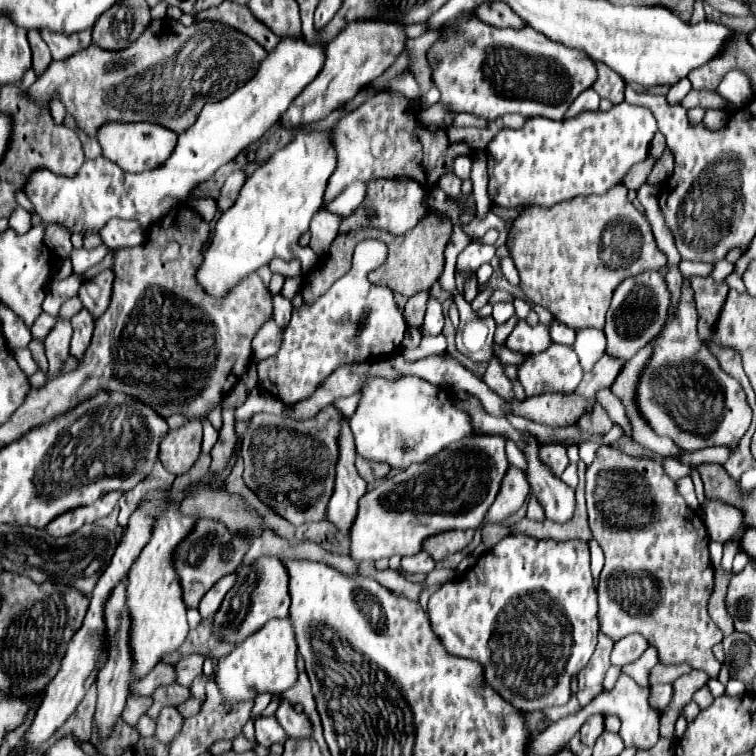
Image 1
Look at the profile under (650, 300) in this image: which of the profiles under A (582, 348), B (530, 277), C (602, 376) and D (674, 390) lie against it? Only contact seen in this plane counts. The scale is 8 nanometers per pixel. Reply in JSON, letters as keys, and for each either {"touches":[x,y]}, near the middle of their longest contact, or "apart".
{"A":{"touches":[605,340]},"B":{"touches":[616,288]},"C":{"touches":[615,357]},"D":{"touches":[659,333]}}

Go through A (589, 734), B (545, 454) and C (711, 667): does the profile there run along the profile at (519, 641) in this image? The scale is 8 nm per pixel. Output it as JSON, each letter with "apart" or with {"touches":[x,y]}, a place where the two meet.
{"A":"apart","B":"apart","C":{"touches":[597,611]}}

